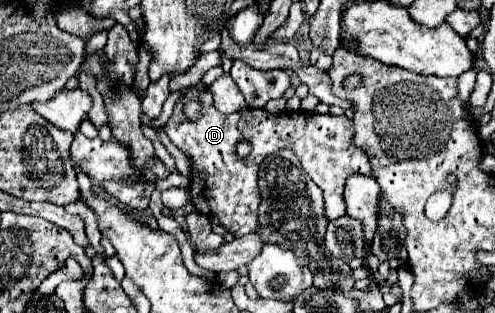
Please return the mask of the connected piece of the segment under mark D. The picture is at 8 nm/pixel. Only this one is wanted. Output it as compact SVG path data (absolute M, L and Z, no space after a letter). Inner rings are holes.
M190 90L178 104L175 105L170 120L164 126L166 134L170 136L170 140L192 160L192 178L190 178L190 200L196 206L196 210L200 214L206 216L214 216L220 220L220 224L224 228L228 228L232 234L236 236L244 236L250 232L256 232L258 228L258 166L260 162L270 156L276 150L282 148L290 148L294 154L298 154L304 170L310 174L310 178L322 188L324 192L324 200L326 200L326 216L330 220L336 220L338 216L344 214L346 206L344 206L344 184L352 174L372 174L372 166L370 160L366 156L366 152L362 148L358 148L352 138L354 138L354 126L352 120L348 116L330 116L330 114L306 114L302 110L298 112L282 112L282 114L270 114L266 110L254 110L254 108L244 108L240 112L234 114L222 114L214 108L214 100L212 100L212 92L210 90ZM192 100L198 100L202 106L202 114L200 120L188 120L184 116L184 106ZM238 142L250 142L252 152L246 158L238 158L236 154L236 144Z

